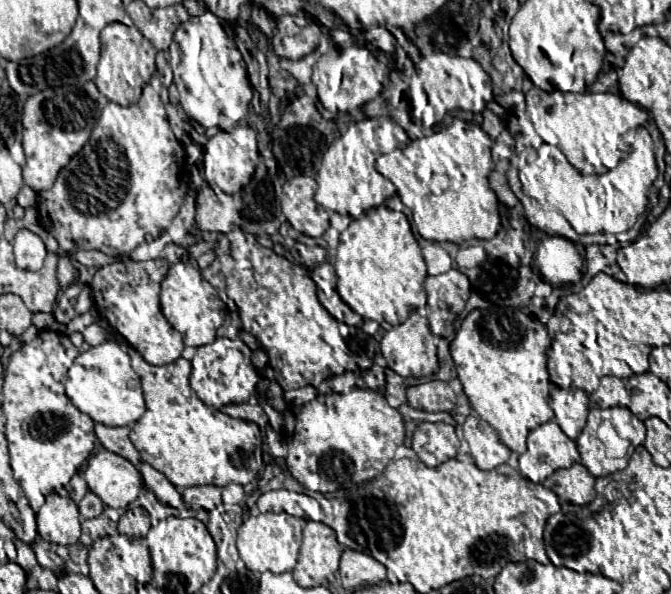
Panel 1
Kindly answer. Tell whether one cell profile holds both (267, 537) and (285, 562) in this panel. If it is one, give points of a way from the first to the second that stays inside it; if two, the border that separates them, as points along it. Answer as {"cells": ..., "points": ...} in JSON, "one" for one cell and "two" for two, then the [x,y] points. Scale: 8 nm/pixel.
{"cells":"one","points":[[279,547]]}

